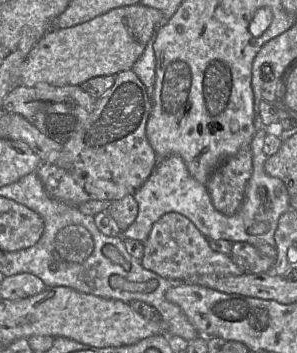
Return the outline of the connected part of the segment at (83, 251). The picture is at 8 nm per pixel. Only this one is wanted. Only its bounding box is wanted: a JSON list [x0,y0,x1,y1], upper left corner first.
[55,225,94,263]

